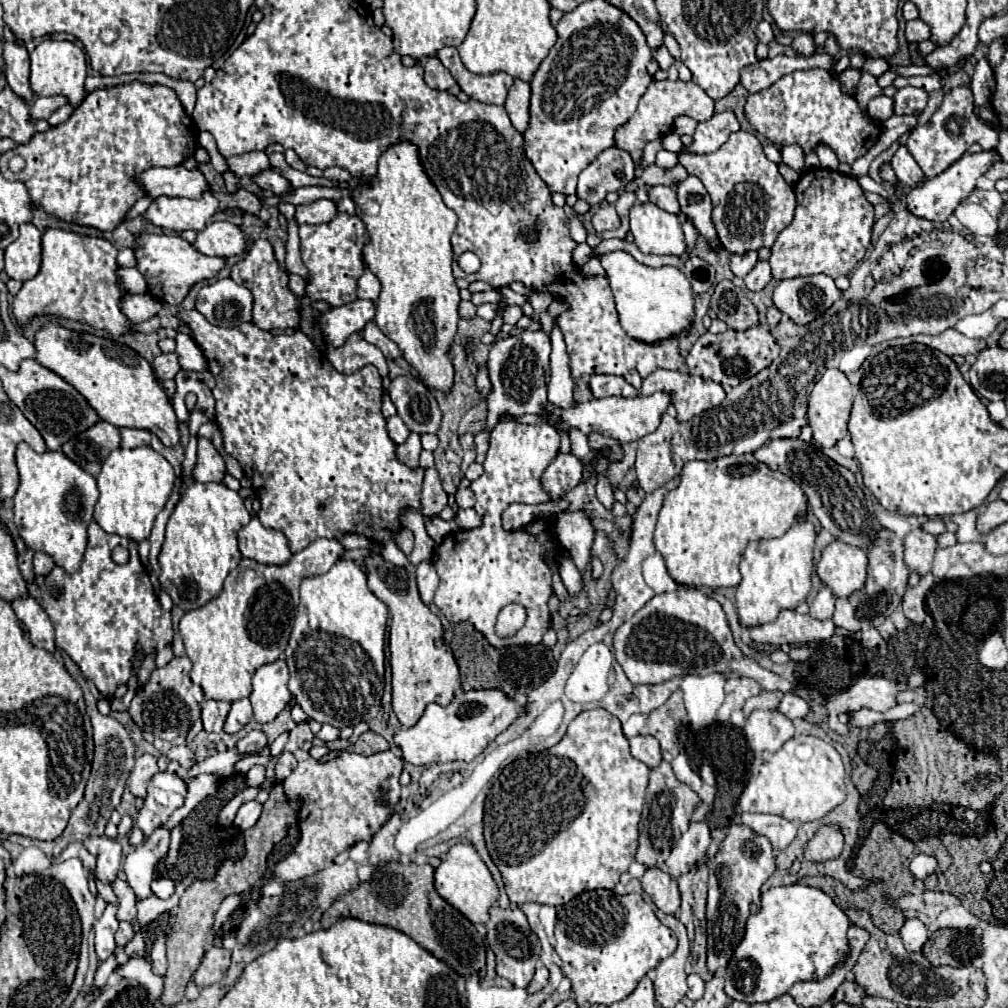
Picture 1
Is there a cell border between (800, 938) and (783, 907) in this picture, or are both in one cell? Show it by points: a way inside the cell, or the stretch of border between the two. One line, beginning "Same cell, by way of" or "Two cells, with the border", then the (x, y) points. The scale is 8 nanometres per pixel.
Same cell, by way of (791, 923)

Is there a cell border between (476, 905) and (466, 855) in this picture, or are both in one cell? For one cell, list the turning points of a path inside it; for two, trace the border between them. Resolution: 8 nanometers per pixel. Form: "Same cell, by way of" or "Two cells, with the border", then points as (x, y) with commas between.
Same cell, by way of (460, 882)

